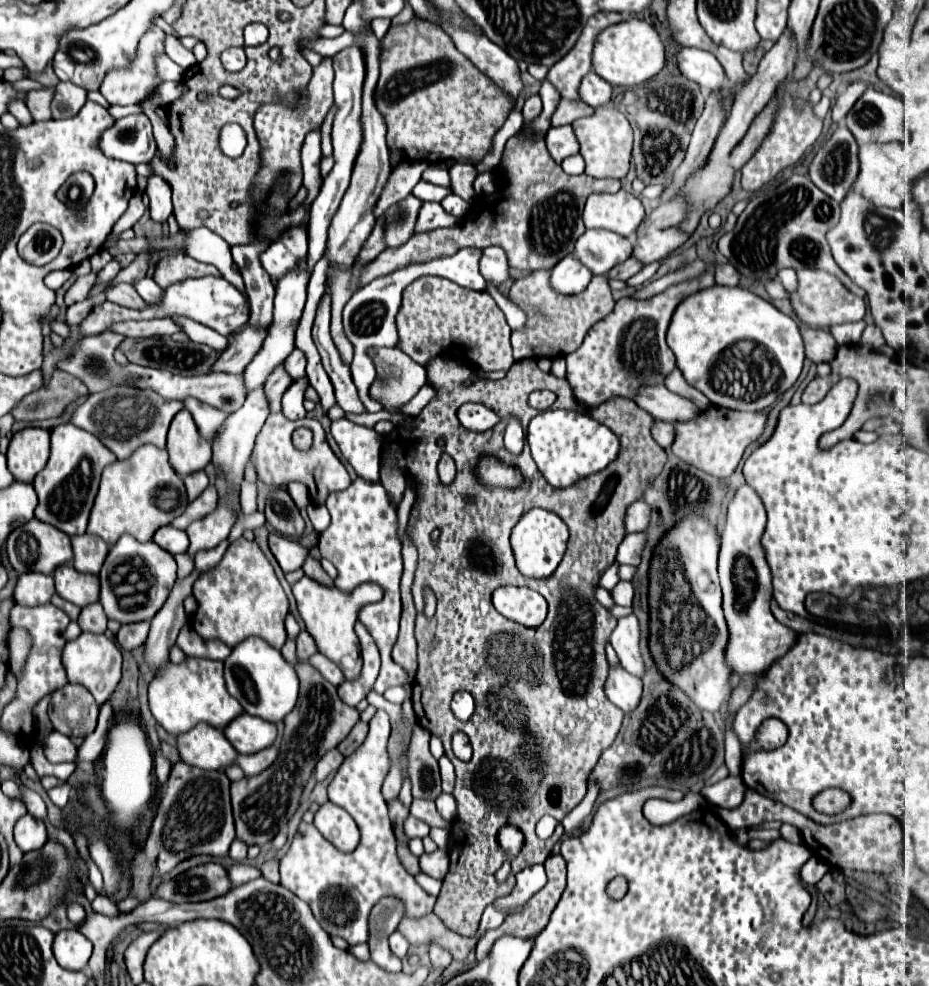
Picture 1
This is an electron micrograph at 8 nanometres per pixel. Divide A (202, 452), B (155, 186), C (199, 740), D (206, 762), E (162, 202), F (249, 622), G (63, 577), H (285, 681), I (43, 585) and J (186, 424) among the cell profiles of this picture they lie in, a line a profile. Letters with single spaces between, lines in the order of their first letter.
A J
B E
C D
F
G
H
I

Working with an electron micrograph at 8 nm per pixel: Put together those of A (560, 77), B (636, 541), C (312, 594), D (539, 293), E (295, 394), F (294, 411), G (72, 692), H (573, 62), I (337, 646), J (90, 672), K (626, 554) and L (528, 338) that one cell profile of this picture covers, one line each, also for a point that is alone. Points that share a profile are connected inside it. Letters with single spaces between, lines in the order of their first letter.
A H
B K
C I
D L
E F
G
J

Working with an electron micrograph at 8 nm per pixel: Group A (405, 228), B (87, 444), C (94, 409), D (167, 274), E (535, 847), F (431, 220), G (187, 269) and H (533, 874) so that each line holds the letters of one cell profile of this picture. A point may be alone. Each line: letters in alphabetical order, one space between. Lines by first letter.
A
B
C
D G
E
F
H

